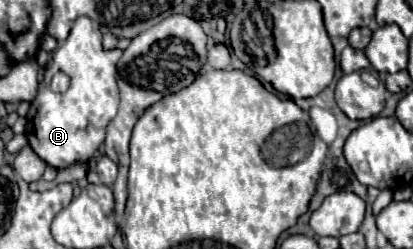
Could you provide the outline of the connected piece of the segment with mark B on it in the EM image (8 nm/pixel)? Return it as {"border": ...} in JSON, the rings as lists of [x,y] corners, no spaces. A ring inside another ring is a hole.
{"border":[[[88,17],[76,19],[68,39],[54,51],[50,65],[44,71],[44,81],[38,87],[36,99],[30,103],[28,113],[28,141],[32,149],[54,169],[64,169],[70,163],[92,161],[98,147],[104,143],[106,125],[118,111],[118,85],[116,63],[122,51],[102,49],[102,33],[92,29]],[[54,71],[70,77],[70,87],[64,93],[50,89]]]}

